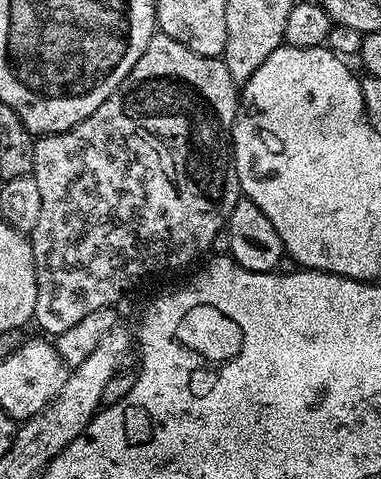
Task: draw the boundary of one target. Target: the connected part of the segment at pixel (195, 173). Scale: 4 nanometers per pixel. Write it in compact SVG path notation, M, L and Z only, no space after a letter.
M159 31L153 33L150 43L146 43L146 51L134 63L134 67L126 75L126 79L116 88L82 123L73 129L61 133L49 133L35 138L34 163L30 176L38 183L38 195L42 195L42 207L38 210L38 223L30 231L32 250L34 251L34 267L36 268L36 286L38 295L34 303L34 325L44 335L55 335L74 327L86 315L94 311L102 311L115 306L135 285L140 285L144 277L160 277L163 273L172 273L175 269L184 269L187 265L195 266L200 256L211 250L214 237L225 232L230 211L234 211L234 203L241 197L240 184L236 174L236 164L232 162L232 124L238 108L238 86L230 79L230 71L226 71L226 63L218 57L207 57L190 51L190 47L182 47L178 39L170 39L170 35Z

